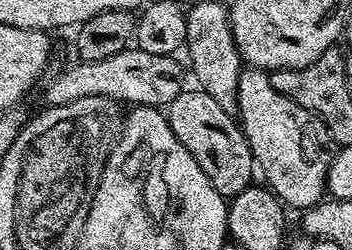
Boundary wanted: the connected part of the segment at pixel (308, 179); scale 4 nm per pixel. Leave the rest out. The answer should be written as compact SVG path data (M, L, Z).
M246 66L239 77L237 90L237 115L239 126L245 135L247 145L253 154L254 164L265 174L264 182L270 191L274 191L286 208L298 207L304 209L314 207L316 203L326 198L325 182L329 176L329 166L335 154L333 135L329 126L315 113L303 109L291 97L279 93L271 85L269 72L257 67Z

